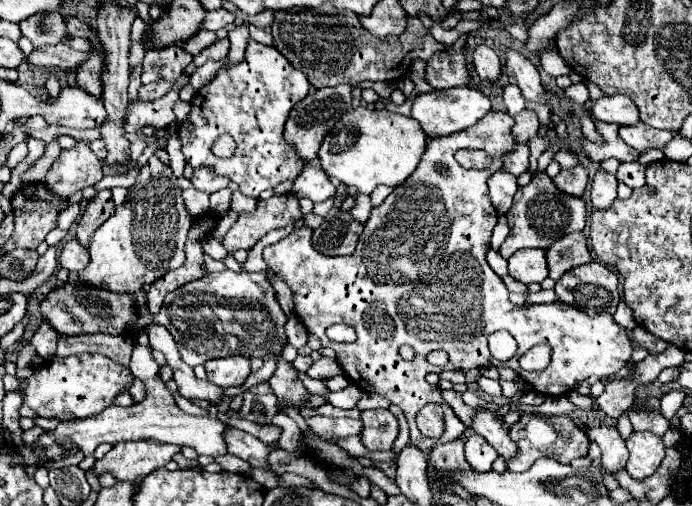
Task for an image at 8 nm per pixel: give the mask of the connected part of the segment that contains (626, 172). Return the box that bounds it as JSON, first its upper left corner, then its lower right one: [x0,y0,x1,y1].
[616,162,646,190]

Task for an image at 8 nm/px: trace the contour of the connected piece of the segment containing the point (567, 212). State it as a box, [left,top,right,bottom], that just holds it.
[498,174,586,260]

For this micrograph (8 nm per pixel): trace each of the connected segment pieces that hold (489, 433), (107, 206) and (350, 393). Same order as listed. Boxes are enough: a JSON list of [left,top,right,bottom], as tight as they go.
[[472,408,516,460],[76,190,116,246],[328,384,362,410]]

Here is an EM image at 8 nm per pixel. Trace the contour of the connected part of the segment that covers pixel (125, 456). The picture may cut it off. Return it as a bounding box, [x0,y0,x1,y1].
[90,440,180,482]

